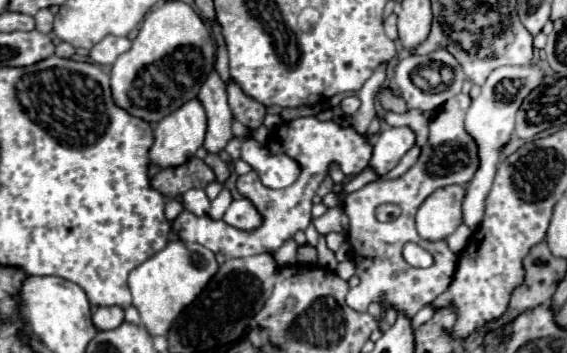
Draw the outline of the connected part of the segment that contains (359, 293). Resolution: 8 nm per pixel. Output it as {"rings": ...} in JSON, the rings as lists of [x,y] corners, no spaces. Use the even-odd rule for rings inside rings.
{"rings":[[[459,93],[451,97],[431,119],[429,123],[429,143],[421,149],[419,161],[401,177],[393,181],[381,181],[381,183],[369,183],[367,187],[353,191],[345,197],[343,211],[349,217],[349,233],[347,241],[353,247],[353,265],[355,275],[359,277],[359,285],[349,289],[347,293],[347,305],[355,311],[367,311],[371,303],[379,303],[385,307],[393,307],[407,317],[413,317],[419,309],[429,305],[437,295],[441,295],[447,285],[451,283],[451,275],[457,265],[457,255],[447,249],[445,241],[425,241],[419,237],[415,229],[415,213],[419,205],[439,187],[445,185],[465,185],[471,181],[473,173],[479,167],[477,157],[477,145],[463,129],[463,119],[467,113],[467,107],[471,103],[471,97],[465,93]],[[381,203],[393,203],[401,207],[401,215],[389,223],[381,223],[375,219],[375,207]],[[411,241],[421,245],[425,251],[429,251],[435,259],[435,263],[427,269],[411,267],[401,251],[403,245]]]}

